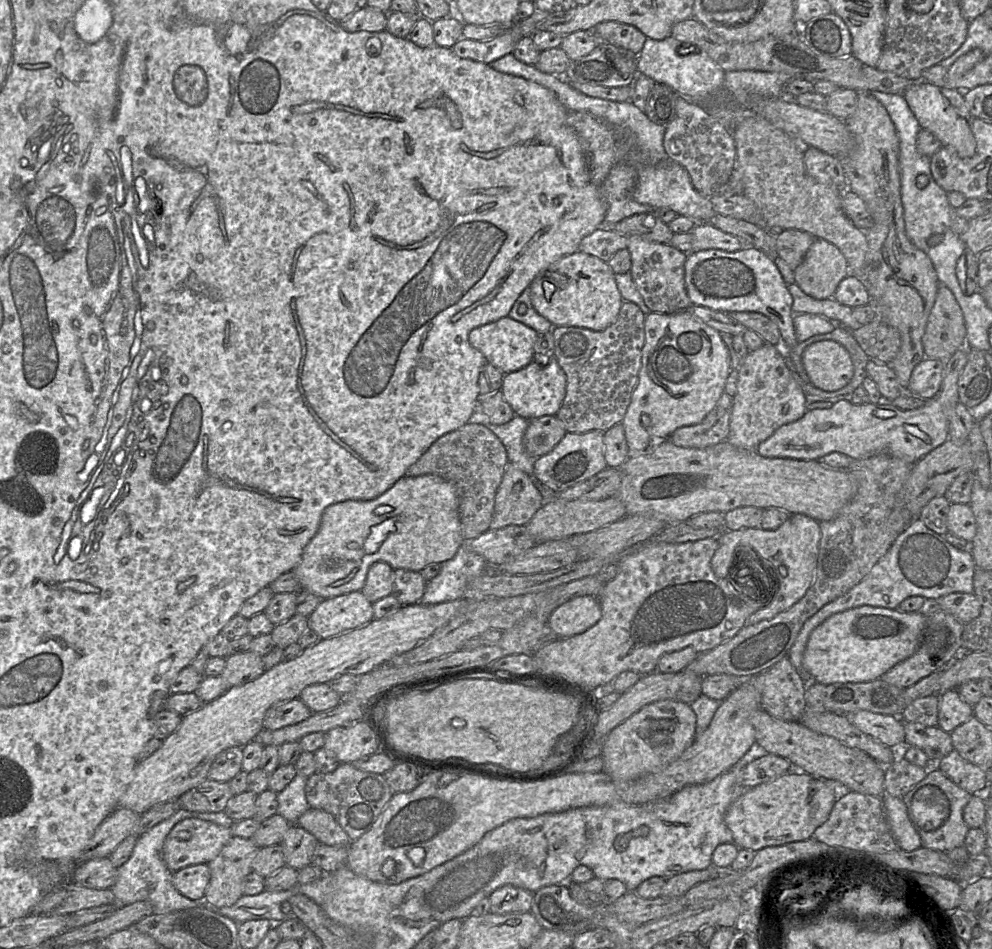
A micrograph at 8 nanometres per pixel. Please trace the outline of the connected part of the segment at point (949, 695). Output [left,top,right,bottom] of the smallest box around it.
[938,689,974,733]

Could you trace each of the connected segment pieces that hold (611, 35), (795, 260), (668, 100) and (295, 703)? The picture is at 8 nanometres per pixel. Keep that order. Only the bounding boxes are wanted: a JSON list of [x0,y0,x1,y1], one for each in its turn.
[[592,21,647,55],[776,230,818,271],[645,83,675,126],[263,698,312,730]]

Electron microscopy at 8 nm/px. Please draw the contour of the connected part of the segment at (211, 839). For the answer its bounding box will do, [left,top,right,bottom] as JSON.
[162,818,232,872]

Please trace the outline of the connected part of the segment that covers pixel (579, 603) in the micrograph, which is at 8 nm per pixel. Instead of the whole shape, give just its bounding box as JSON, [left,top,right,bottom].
[548,596,602,638]

